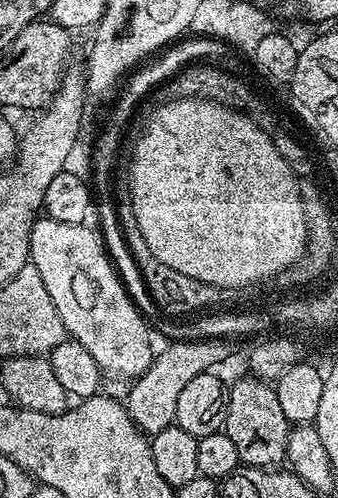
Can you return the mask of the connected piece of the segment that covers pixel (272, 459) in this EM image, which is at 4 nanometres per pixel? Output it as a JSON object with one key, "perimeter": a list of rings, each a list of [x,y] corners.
{"perimeter":[[[246,378],[230,384],[223,430],[227,432],[229,441],[237,445],[240,464],[271,469],[286,460],[289,424],[285,413],[281,413],[281,401],[277,401],[274,386],[262,379]]]}

